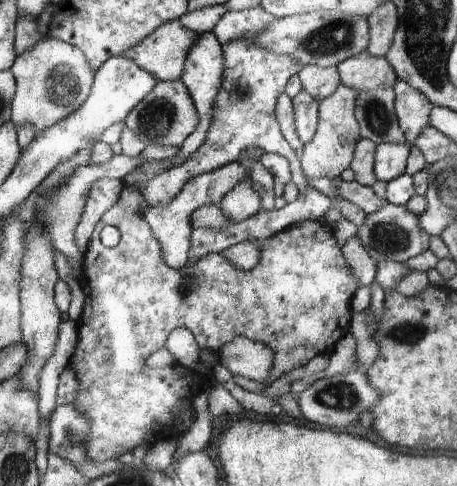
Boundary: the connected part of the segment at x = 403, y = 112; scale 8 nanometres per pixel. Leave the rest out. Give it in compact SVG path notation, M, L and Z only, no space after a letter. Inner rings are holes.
M401 78L397 79L393 89L396 92L397 122L408 143L413 145L422 130L430 125L431 102L415 88Z

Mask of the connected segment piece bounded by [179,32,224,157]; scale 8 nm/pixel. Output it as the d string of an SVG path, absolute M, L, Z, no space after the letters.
M213 32L200 33L197 39L190 46L189 54L186 56L185 68L182 72L182 84L189 89L190 96L193 97L194 104L197 107L200 123L198 127L189 135L180 148L179 154L182 156L192 156L198 150L199 146L204 144L206 134L212 126L212 110L214 105L214 96L218 96L224 80L224 54L222 54L222 45L218 42Z

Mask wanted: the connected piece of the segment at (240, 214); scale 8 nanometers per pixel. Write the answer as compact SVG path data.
M248 182L238 184L219 202L224 216L234 226L262 209L260 194Z

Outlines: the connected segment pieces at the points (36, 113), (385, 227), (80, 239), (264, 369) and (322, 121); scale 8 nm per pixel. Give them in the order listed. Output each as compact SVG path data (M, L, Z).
M47 34L42 35L30 50L17 55L10 70L17 82L11 121L18 124L18 128L30 124L37 134L74 115L89 98L96 78L96 70L80 48Z
M392 203L382 206L378 212L367 214L366 221L358 227L358 238L374 260L392 260L406 262L428 250L430 236L420 226L419 217L410 212L405 205Z
M102 178L102 180L96 180L92 184L92 188L89 188L86 206L84 206L78 226L74 230L74 238L76 238L76 244L82 254L88 250L92 231L102 215L108 208L112 208L116 202L119 202L124 185L123 180Z
M238 337L225 344L217 354L233 377L241 376L254 382L270 383L274 352L263 342Z
M340 84L330 96L319 103L319 117L314 138L303 145L298 155L307 181L324 177L334 179L350 168L356 145L361 139L358 120L355 117L355 100L358 93L356 88Z

